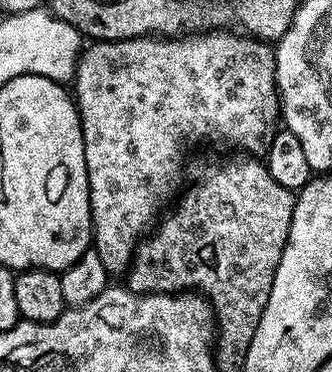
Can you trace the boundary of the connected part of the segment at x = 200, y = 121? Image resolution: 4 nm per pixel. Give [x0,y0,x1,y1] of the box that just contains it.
[74,30,282,277]

